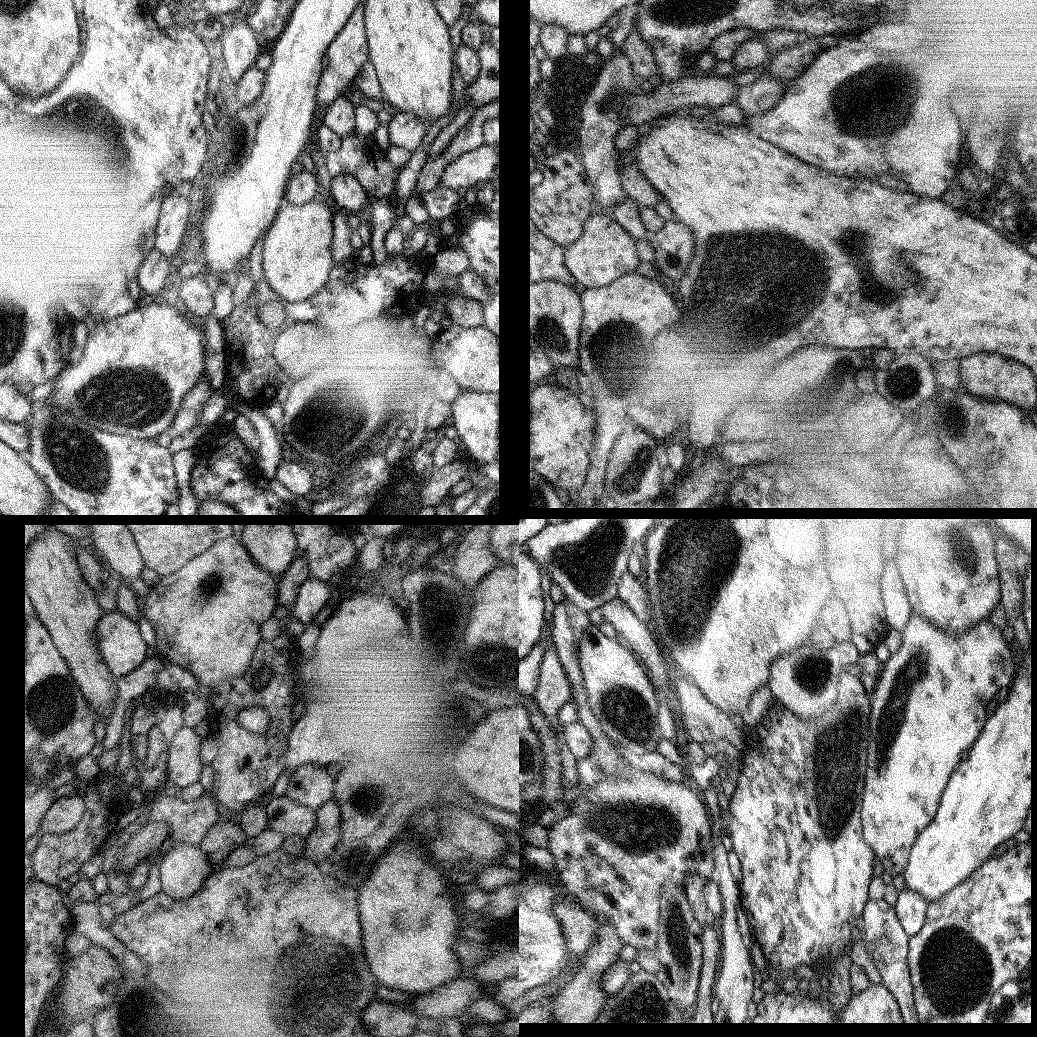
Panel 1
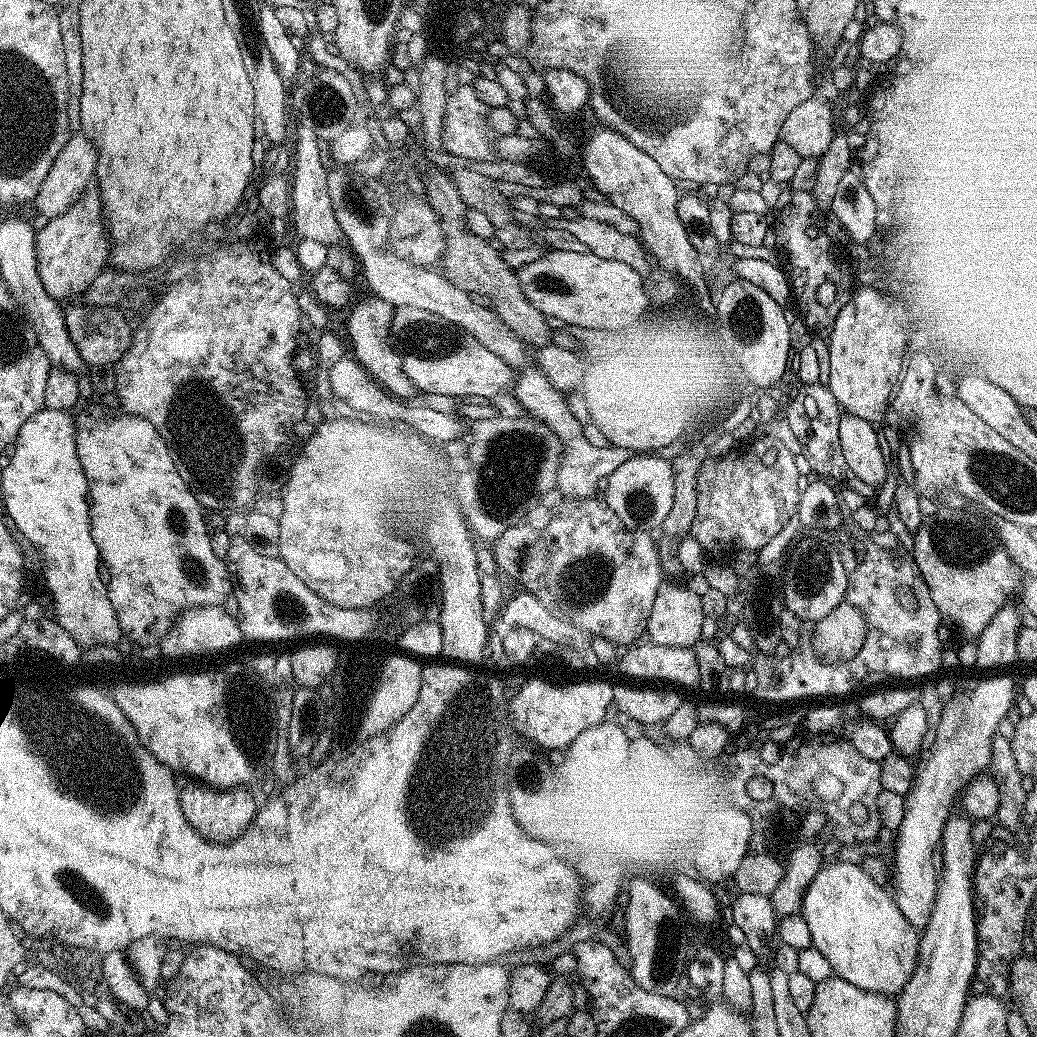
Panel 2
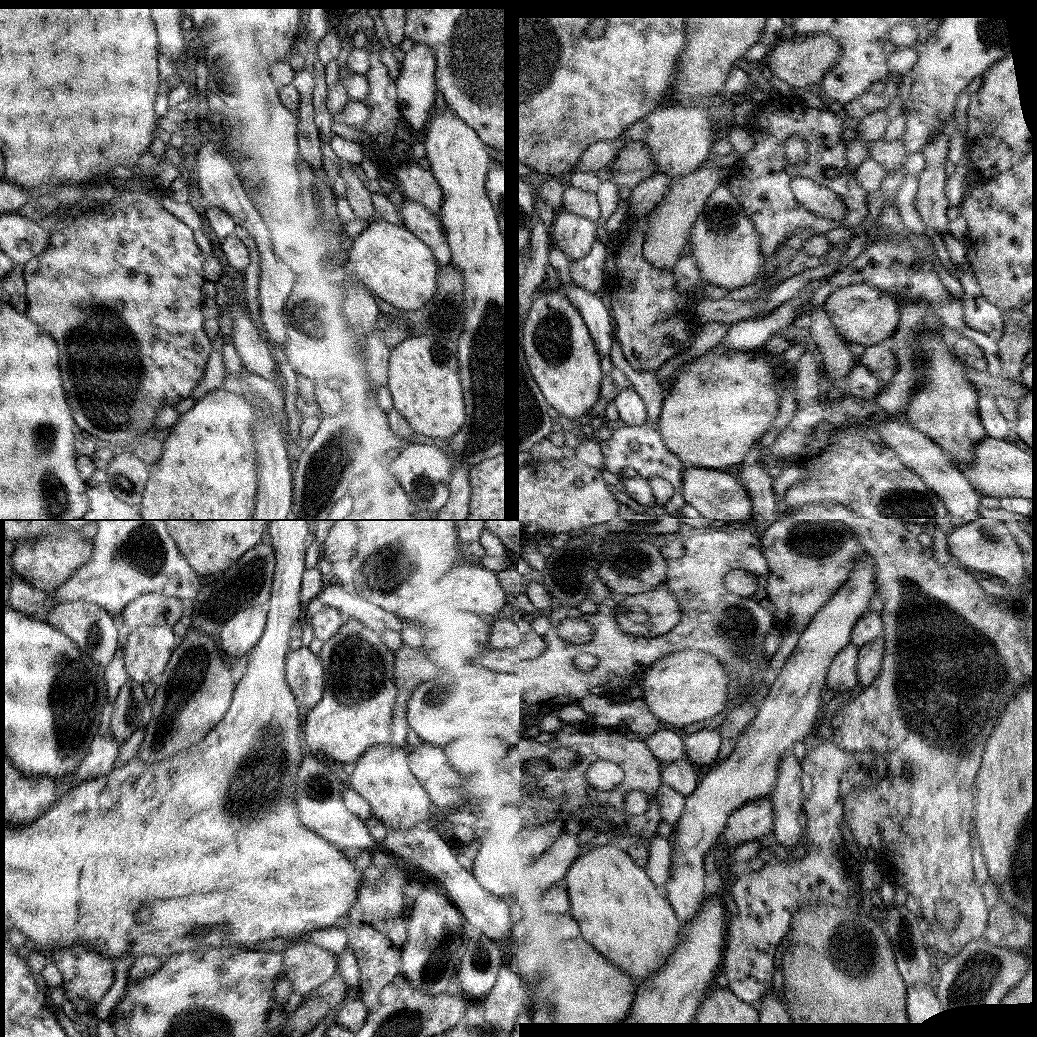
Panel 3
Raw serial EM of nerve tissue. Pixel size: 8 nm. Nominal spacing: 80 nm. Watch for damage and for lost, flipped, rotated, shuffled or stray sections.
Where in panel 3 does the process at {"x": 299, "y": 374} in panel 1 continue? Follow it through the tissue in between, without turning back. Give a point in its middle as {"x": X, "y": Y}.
{"x": 647, "y": 613}

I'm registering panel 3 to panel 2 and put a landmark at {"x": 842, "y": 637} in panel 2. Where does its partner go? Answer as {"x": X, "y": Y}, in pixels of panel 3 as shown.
{"x": 658, "y": 611}

